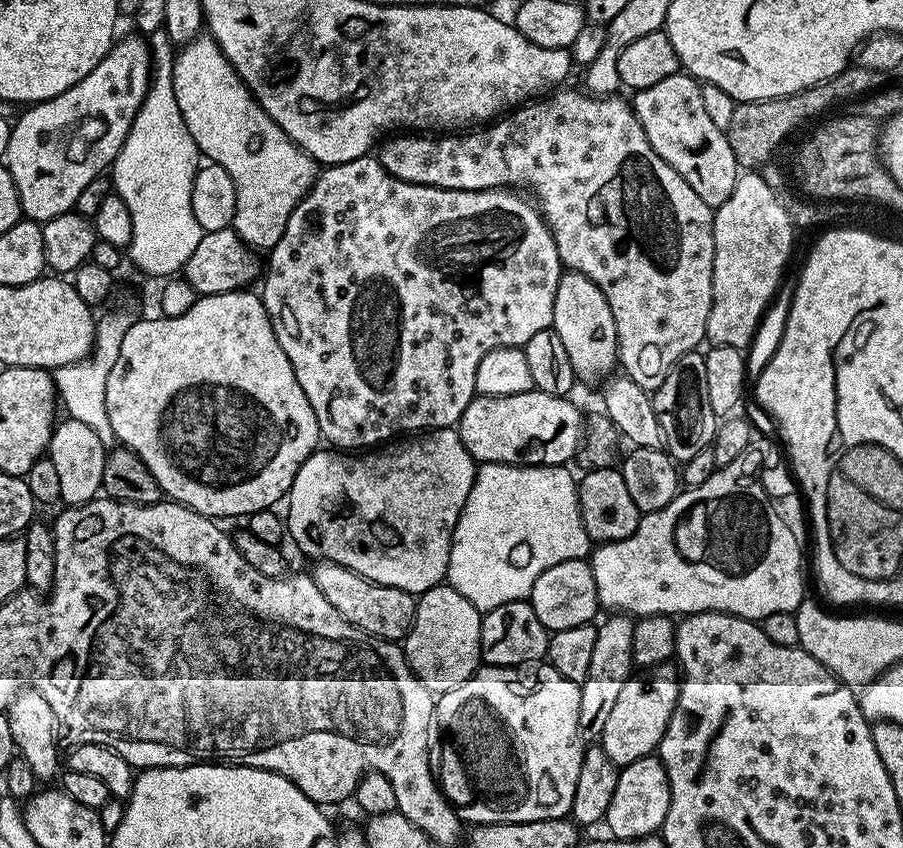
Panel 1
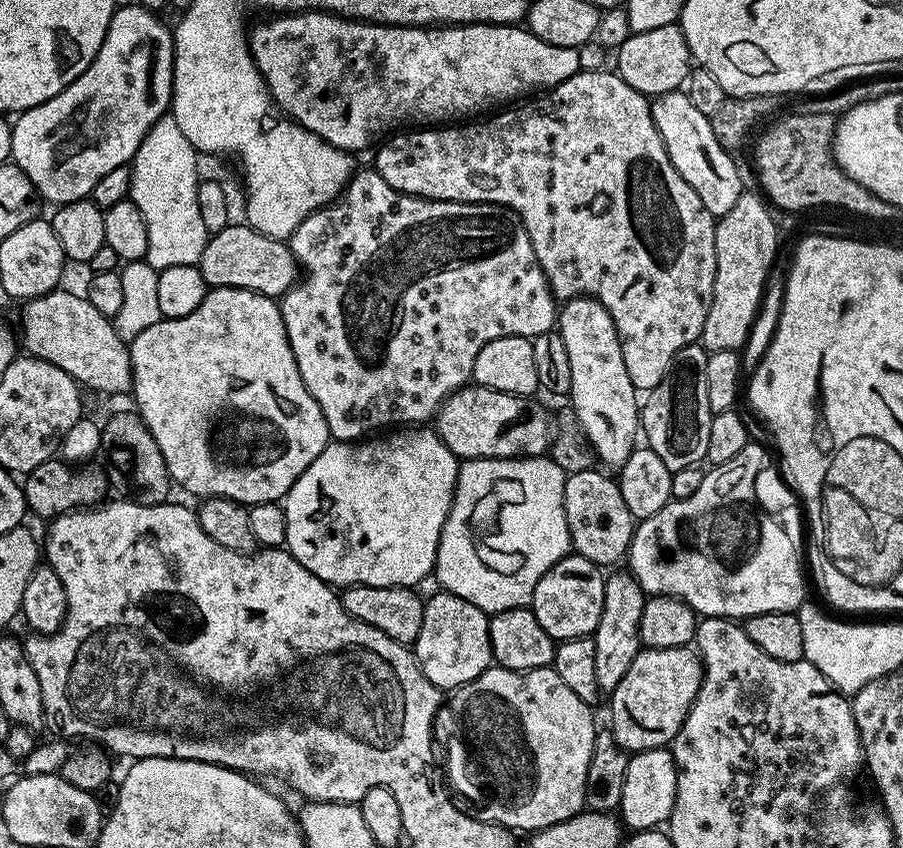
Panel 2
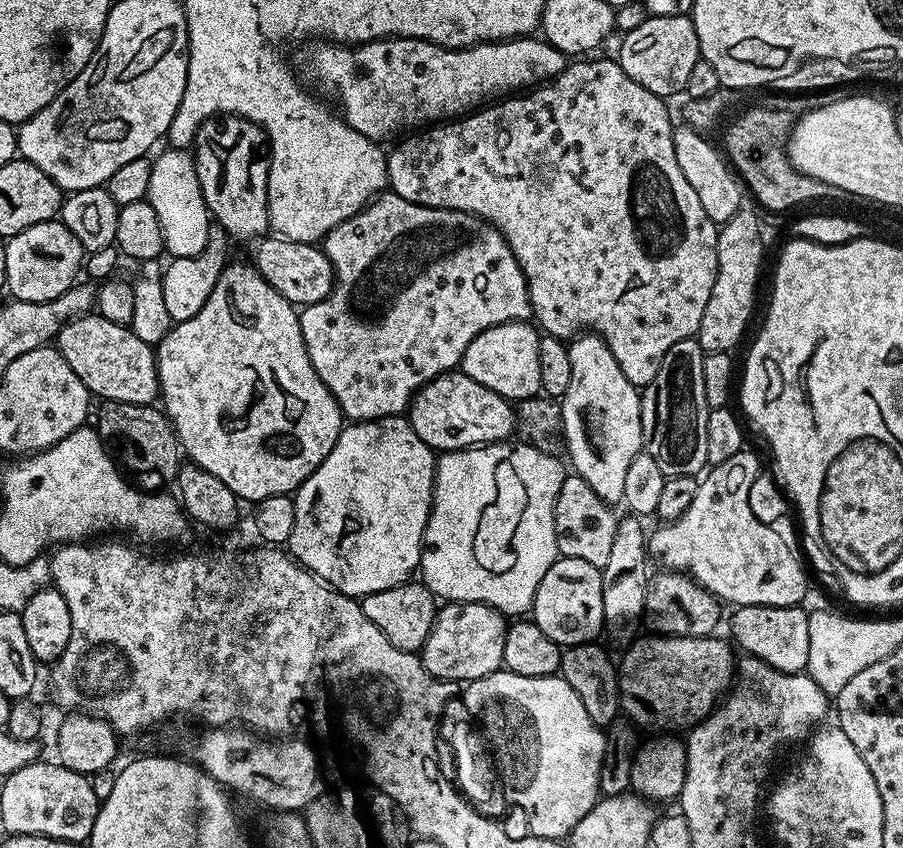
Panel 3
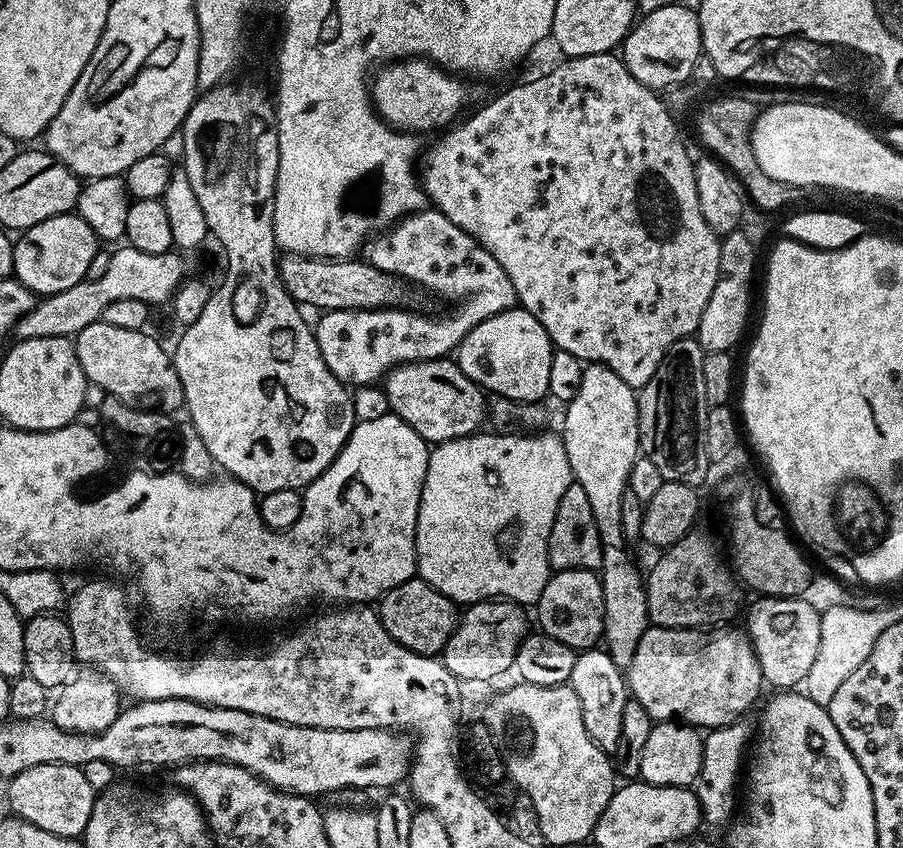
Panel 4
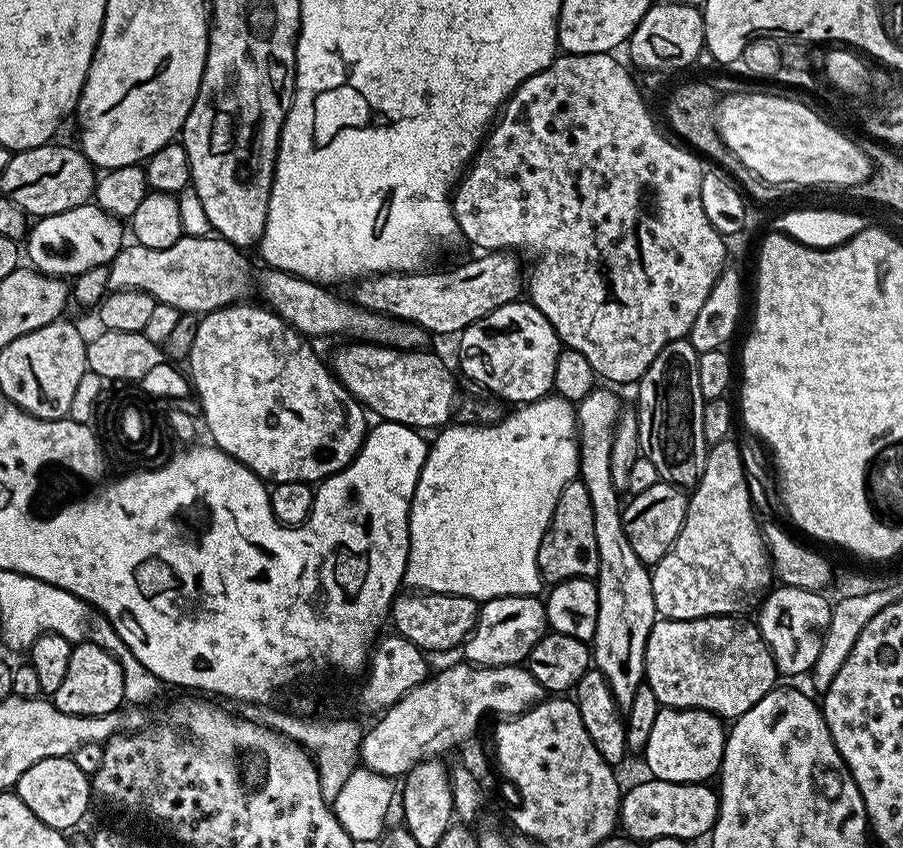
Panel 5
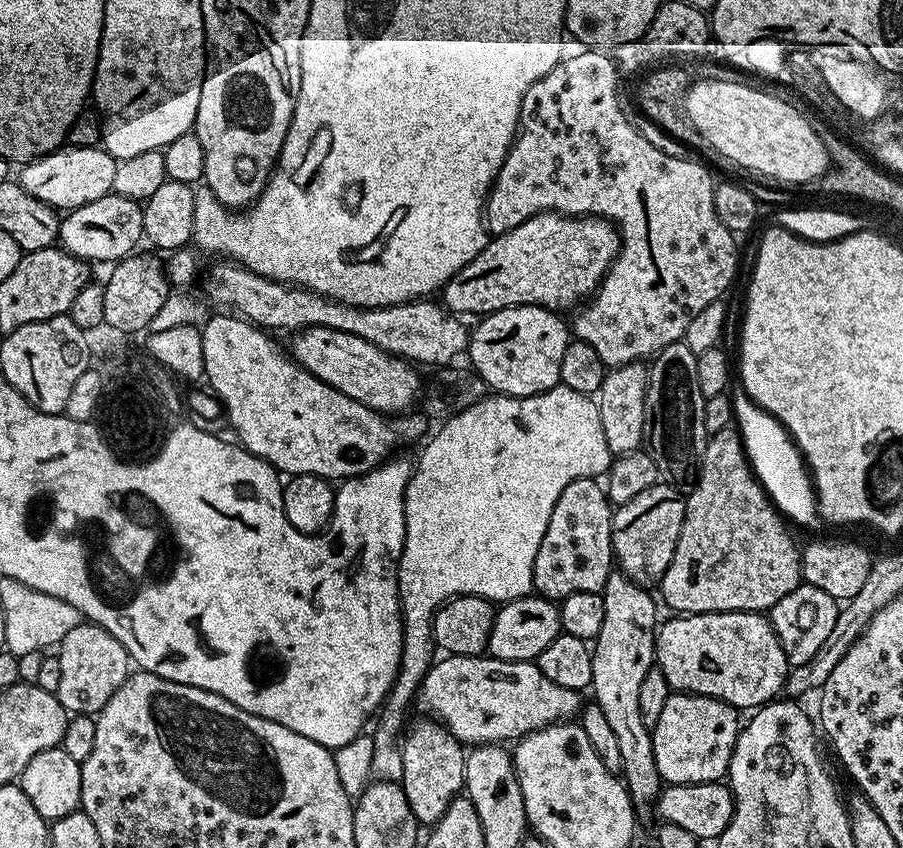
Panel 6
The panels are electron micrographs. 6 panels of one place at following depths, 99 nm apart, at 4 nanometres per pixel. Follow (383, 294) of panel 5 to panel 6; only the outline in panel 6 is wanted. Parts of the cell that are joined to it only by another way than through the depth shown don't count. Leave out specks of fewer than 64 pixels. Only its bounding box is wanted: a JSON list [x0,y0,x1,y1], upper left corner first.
[442,212,620,318]

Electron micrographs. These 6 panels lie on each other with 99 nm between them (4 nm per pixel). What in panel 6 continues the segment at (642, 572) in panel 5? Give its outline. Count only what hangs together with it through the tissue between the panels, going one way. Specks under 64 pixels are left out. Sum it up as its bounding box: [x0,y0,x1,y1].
[591,570,662,814]

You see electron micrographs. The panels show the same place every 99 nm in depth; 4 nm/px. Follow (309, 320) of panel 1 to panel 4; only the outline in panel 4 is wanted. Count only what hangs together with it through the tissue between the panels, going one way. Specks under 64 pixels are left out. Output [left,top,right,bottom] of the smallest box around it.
[314,210,517,386]

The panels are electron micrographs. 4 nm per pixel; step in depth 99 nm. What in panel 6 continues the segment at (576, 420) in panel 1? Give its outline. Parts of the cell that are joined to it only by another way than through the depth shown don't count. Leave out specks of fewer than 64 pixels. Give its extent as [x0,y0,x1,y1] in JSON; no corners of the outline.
[290,326,422,414]

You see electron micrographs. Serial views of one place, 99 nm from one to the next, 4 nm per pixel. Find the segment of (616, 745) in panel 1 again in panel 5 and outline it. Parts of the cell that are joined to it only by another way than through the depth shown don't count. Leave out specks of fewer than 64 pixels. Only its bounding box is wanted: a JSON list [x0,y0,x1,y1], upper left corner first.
[644,616,778,722]

